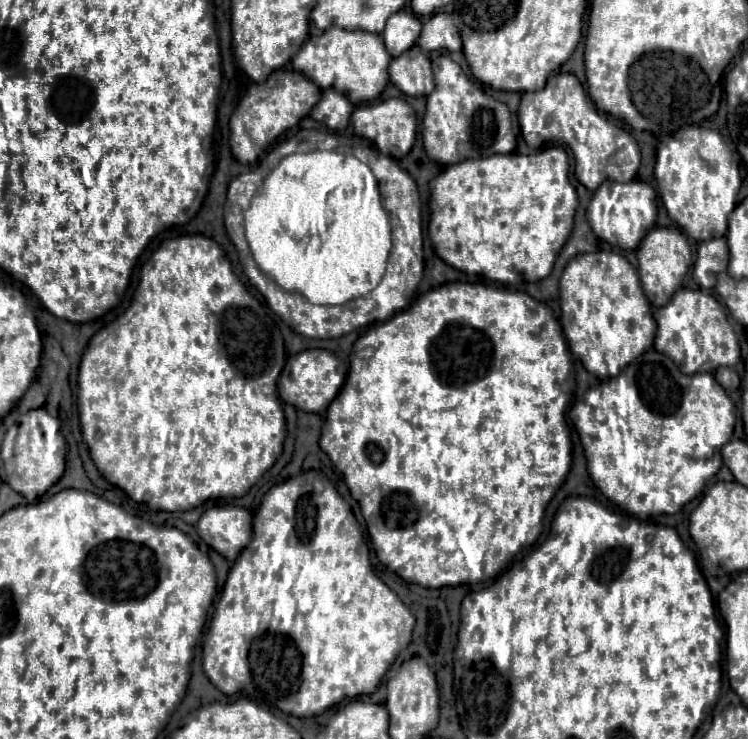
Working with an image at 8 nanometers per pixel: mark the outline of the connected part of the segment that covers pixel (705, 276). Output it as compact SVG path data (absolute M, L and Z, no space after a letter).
M723 237L703 241L697 251L693 279L703 289L713 289L717 273L727 269L727 259L729 259L729 251L727 251L727 241Z

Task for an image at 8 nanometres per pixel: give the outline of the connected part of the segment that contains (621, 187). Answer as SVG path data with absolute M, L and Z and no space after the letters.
M605 181L595 191L587 207L587 219L593 233L599 239L621 249L637 249L647 231L653 229L655 215L657 215L657 193L651 185L643 181L631 181L631 183Z

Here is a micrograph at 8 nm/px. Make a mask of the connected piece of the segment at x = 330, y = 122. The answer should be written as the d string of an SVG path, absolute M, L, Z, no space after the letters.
M323 91L321 101L313 107L311 117L325 123L329 129L345 129L353 111L353 103L337 91Z

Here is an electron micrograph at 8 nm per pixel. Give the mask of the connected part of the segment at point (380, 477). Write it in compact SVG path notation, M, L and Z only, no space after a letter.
M445 283L425 295L420 295L405 311L399 311L389 321L371 327L355 341L345 385L327 408L319 447L343 473L343 479L353 499L359 501L379 561L405 581L423 587L489 581L507 567L513 555L517 555L523 547L533 545L539 537L545 507L563 483L567 471L571 469L571 429L565 415L573 395L573 363L562 334L561 325L551 309L523 291L479 283Z

